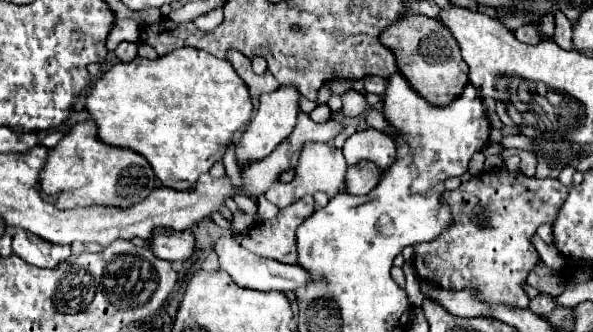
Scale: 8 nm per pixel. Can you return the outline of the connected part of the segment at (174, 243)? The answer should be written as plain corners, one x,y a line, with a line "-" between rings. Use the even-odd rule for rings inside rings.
160,228
152,236
152,252
164,260
188,260
194,254
196,238
192,232
176,232
168,228

